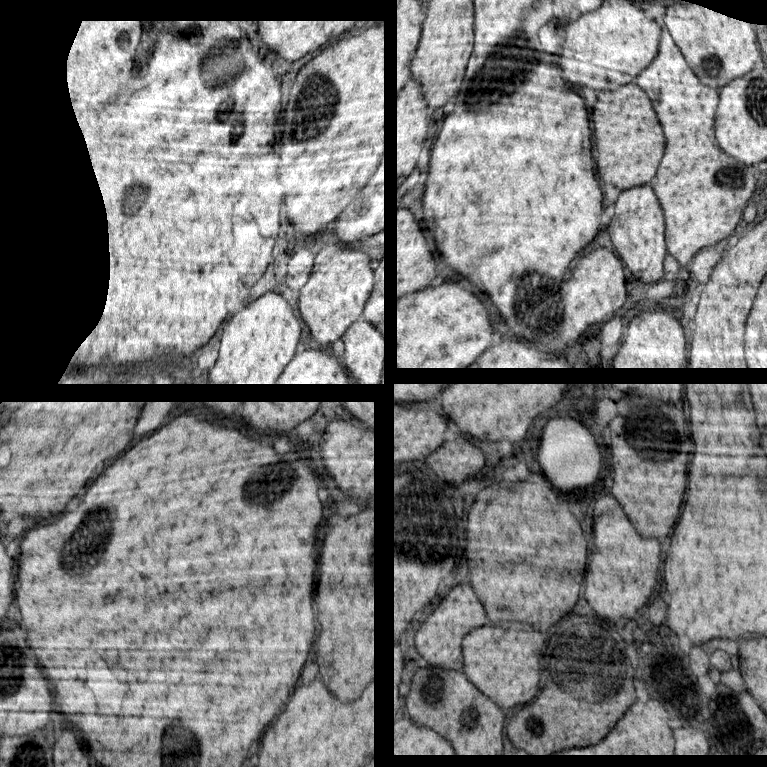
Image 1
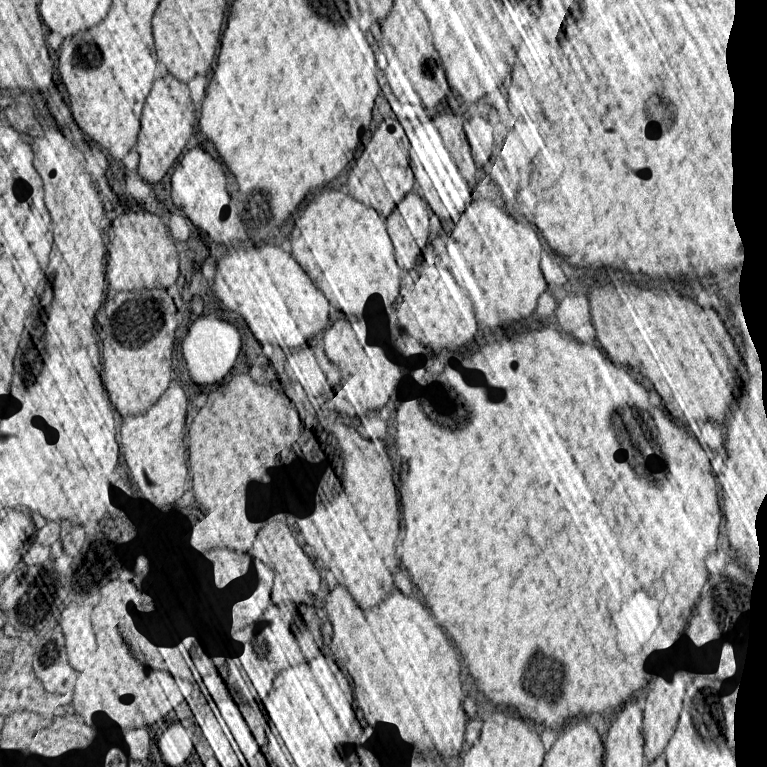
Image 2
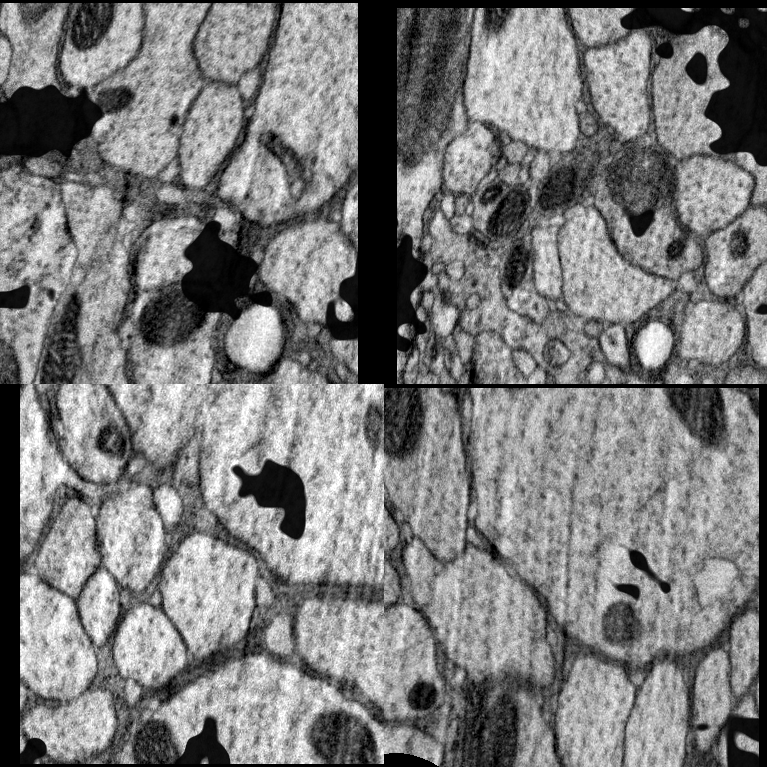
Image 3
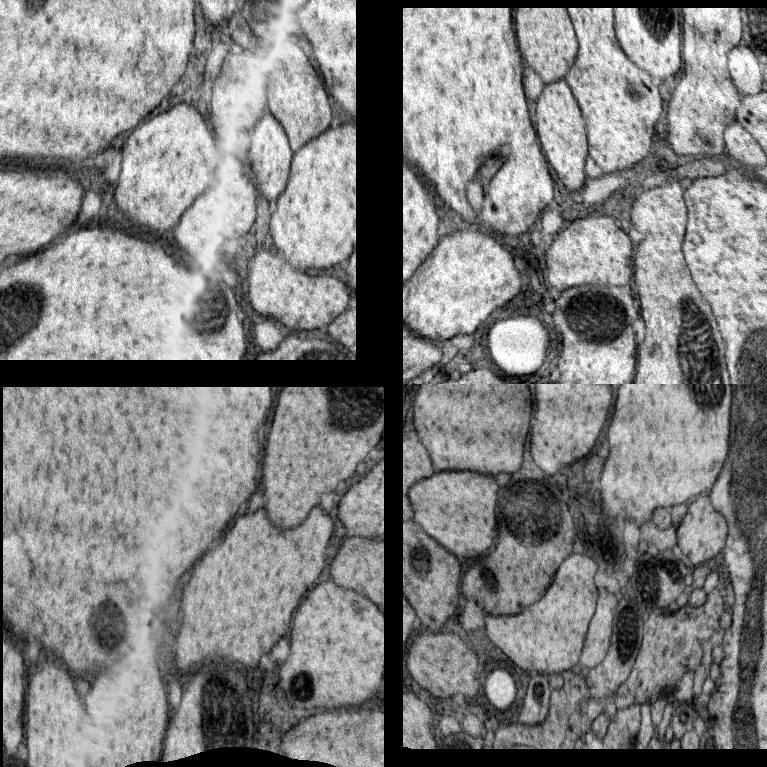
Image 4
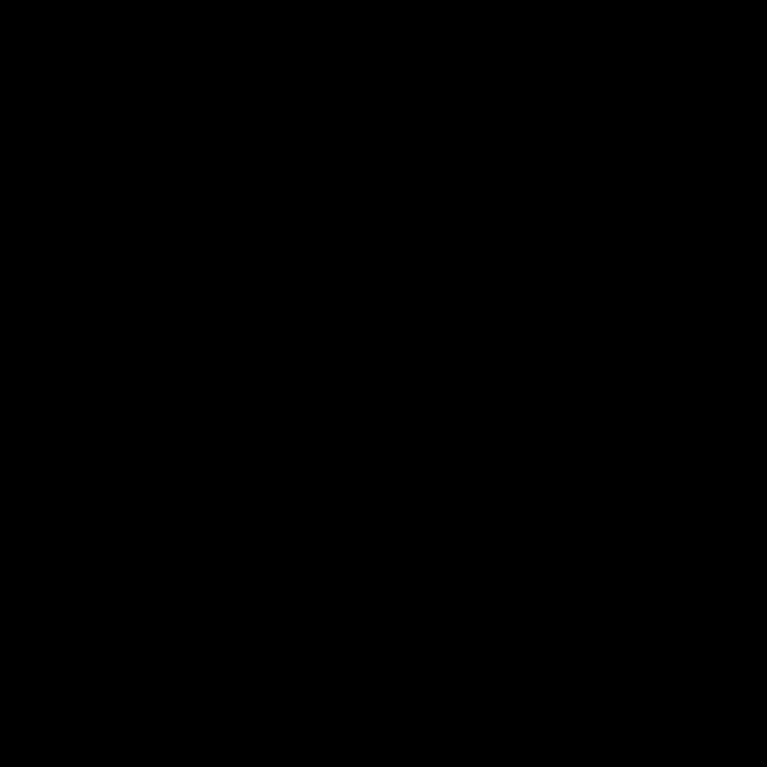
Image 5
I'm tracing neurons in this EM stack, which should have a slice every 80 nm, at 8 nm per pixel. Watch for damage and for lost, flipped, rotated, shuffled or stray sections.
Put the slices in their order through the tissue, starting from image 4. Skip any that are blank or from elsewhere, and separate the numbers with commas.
4, 3, 2, 1

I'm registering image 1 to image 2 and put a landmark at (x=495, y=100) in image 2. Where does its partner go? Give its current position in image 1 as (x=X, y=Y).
(x=294, y=225)

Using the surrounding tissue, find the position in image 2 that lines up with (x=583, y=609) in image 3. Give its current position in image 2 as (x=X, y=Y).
(x=502, y=652)

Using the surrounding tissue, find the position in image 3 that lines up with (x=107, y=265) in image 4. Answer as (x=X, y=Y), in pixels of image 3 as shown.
(x=245, y=685)

